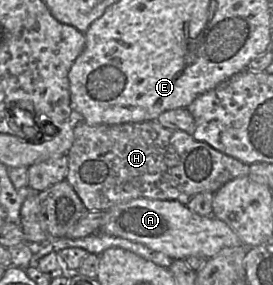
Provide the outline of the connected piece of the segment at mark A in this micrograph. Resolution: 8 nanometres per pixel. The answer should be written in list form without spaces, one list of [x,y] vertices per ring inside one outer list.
[[[137,198],[118,204],[105,213],[104,224],[98,232],[141,243],[173,260],[185,260],[190,256],[210,258],[223,248],[242,245],[225,222],[212,215],[200,216],[177,200]]]

